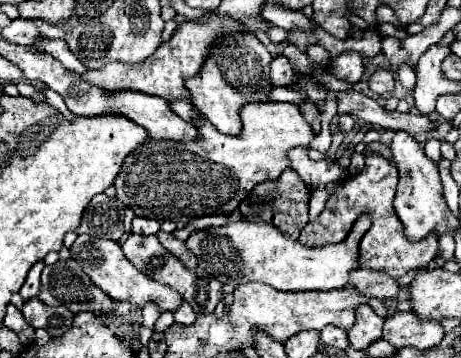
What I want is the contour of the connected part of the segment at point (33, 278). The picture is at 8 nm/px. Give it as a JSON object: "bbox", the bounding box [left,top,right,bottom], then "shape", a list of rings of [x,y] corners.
{"bbox":[20,260,44,300],"shape":[[[40,260],[40,262],[36,262],[36,266],[32,266],[32,270],[28,272],[28,278],[26,278],[24,286],[20,288],[20,296],[22,296],[24,300],[28,300],[28,298],[32,298],[32,296],[38,294],[38,290],[40,290],[40,272],[42,272],[42,268],[44,268],[44,262]]]}

